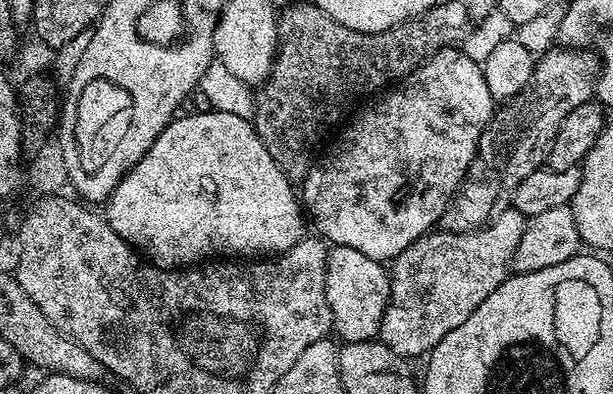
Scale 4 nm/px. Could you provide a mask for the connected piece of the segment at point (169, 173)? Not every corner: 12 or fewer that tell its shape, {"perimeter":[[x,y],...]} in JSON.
{"perimeter":[[180,114],[106,200],[156,267],[305,235],[248,120]]}

